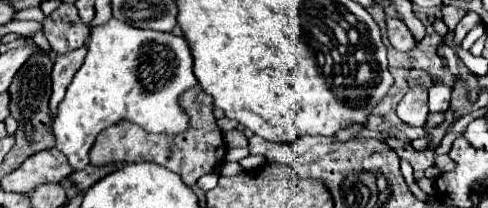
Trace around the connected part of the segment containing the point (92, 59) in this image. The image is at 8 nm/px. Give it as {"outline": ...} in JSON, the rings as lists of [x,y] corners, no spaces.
{"outline":[[[111,18],[105,24],[93,26],[89,32],[89,46],[87,46],[85,62],[75,74],[71,86],[67,88],[65,100],[59,104],[59,114],[53,122],[55,148],[67,156],[69,164],[75,170],[83,170],[87,166],[87,156],[97,134],[103,128],[117,124],[119,120],[135,122],[147,132],[179,134],[187,128],[187,116],[179,108],[177,98],[181,90],[187,90],[195,84],[197,84],[197,78],[193,74],[193,56],[183,36],[133,28],[117,18]]]}

